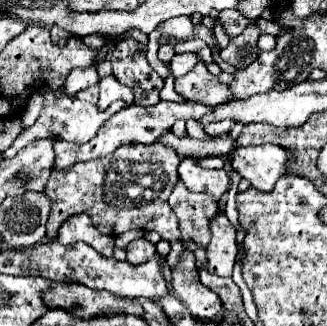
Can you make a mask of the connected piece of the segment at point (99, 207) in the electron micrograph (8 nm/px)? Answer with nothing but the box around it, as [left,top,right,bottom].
[46,142,180,242]

